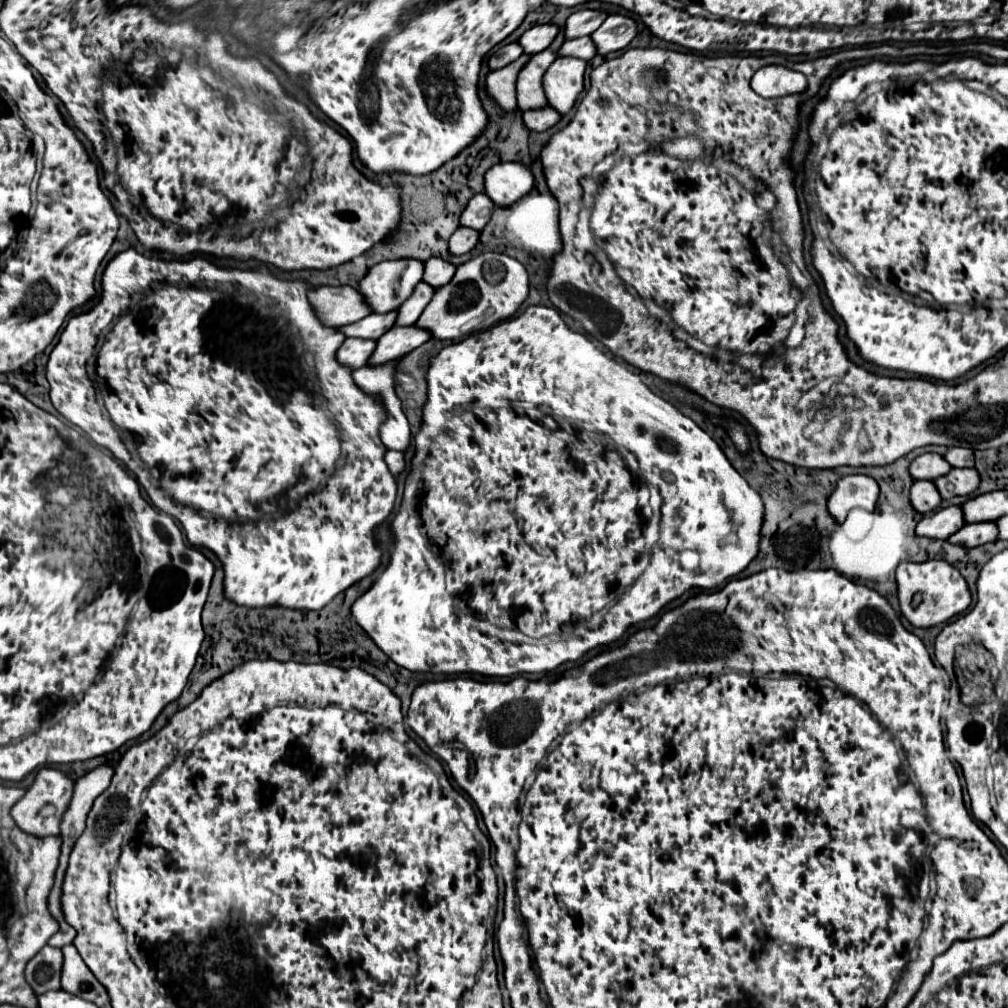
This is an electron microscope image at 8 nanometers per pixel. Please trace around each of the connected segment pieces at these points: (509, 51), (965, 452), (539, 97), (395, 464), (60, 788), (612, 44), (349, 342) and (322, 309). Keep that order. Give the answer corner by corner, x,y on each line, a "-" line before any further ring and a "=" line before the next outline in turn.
518,43
504,45
504,47
500,47
500,49
488,59
488,67
490,67
490,71
502,69
502,67
506,67
508,63
516,61
520,55
522,55
522,47
520,47
=
952,447
946,451
944,459
952,467
972,467
974,465
974,451
970,451
966,447
=
546,49
542,53
532,55
528,59
528,63
520,69
518,81
516,81
516,97
518,97
520,111
542,109
546,105
542,77
554,59
556,59
556,55
550,49
=
386,451
386,455
384,455
384,461
386,461
386,465
388,465
388,469
390,469
390,473
392,475
398,475
400,471
404,471
404,453
402,451
=
40,769
32,787
24,793
24,797
10,811
14,823
24,833
40,837
40,839
48,837
48,835
58,835
58,821
62,821
62,809
66,809
66,805
70,801
72,787
74,787
74,783
58,769
=
608,15
606,21
590,37
598,55
622,51
636,37
636,23
624,15
=
346,339
338,353
336,353
336,361
342,367
350,367
350,369
360,369
366,365
366,357
370,357
370,353
374,351
374,343
366,341
366,339
=
318,287
308,293
310,305
326,327
342,327
348,323
356,323
370,315
370,309
362,305
362,297
354,287

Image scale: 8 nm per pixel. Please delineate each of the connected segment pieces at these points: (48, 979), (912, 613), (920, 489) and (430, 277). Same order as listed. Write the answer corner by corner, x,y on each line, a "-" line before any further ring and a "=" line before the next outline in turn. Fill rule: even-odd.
50,945
42,947
26,965
26,981
40,995
46,991
60,989
60,971
62,971
62,951
=
946,561
902,563
896,569
896,583
898,583
900,611
914,627
934,627
966,611
970,605
970,591
966,589
968,585
964,577
958,573
958,569
954,569
-
918,597
920,597
920,603
916,603
=
914,481
910,487
910,505
916,513
926,515
940,507
942,499
938,497
938,491
934,489
932,481
=
430,259
424,263
424,275
422,281
428,283
434,289
440,289
442,285
446,285
450,279
454,277
454,265
442,261
442,259

